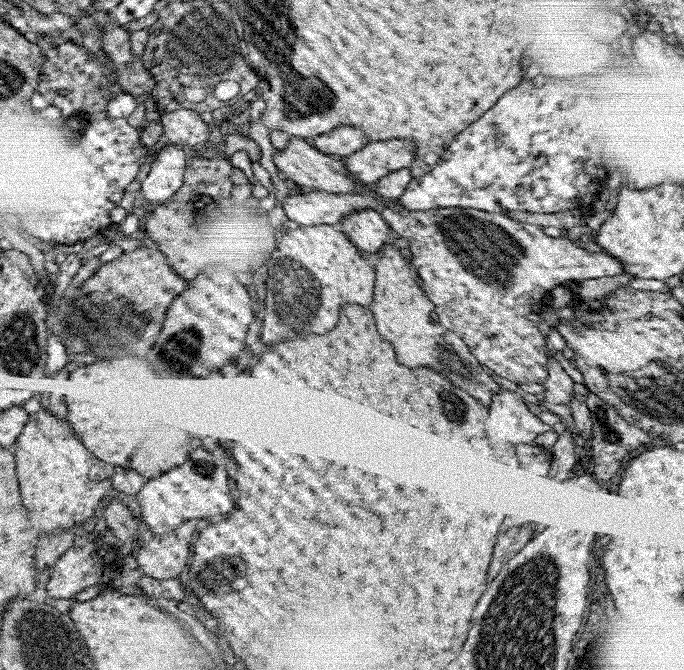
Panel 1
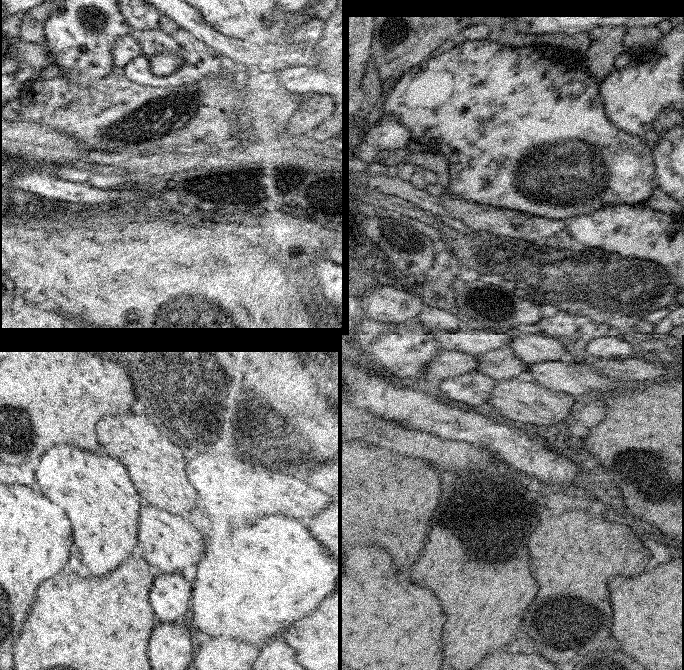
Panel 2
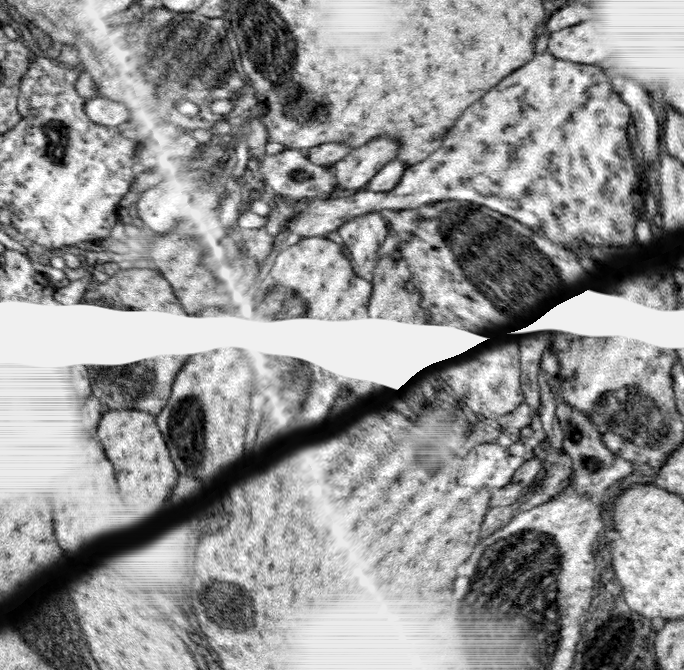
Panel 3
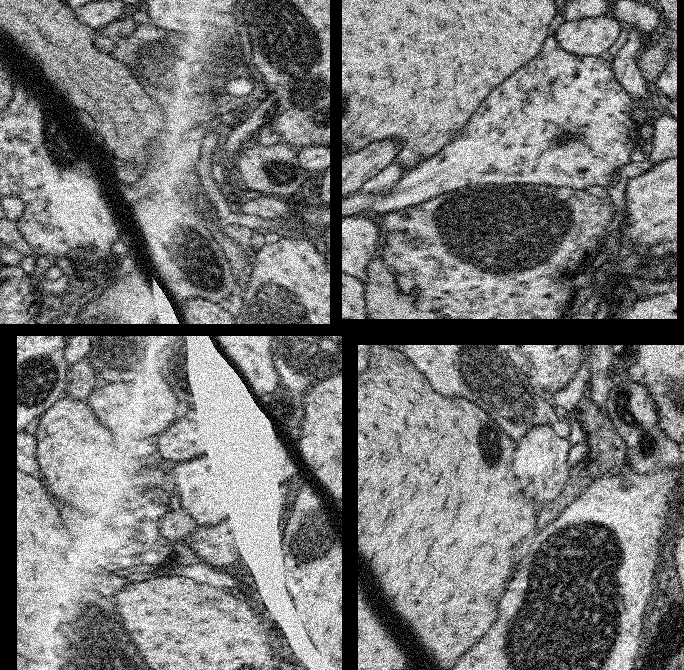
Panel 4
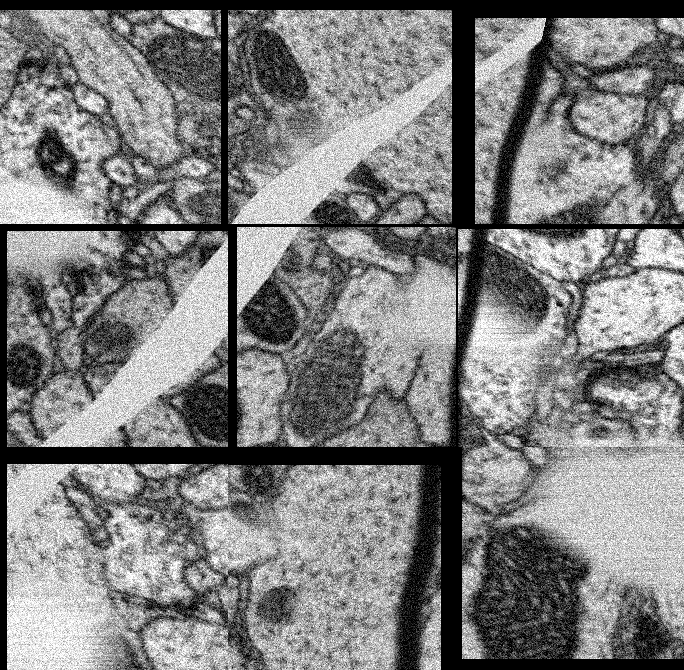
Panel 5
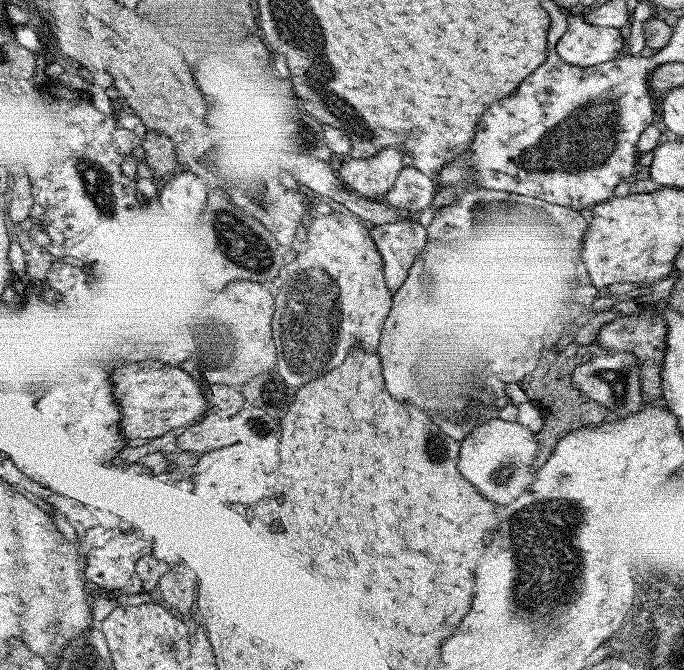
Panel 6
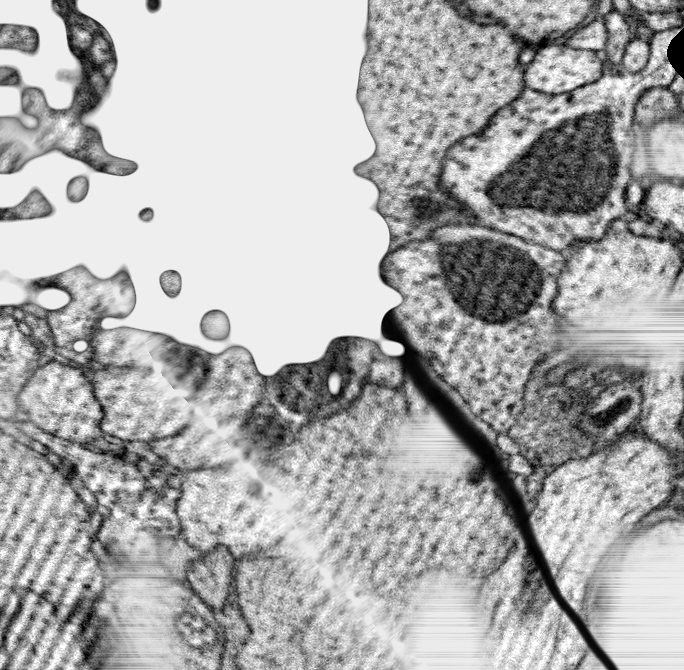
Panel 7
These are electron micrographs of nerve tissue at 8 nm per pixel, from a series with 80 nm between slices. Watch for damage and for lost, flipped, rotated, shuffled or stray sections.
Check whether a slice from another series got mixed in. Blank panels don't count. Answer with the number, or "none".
2

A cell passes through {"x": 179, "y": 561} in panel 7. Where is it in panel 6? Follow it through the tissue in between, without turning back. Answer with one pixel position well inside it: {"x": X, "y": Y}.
{"x": 151, "y": 570}

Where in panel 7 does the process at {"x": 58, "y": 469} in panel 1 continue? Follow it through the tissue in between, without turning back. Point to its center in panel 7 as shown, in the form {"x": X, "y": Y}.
{"x": 58, "y": 403}

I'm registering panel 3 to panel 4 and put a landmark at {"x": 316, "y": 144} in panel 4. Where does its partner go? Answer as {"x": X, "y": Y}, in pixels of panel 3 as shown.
{"x": 318, "y": 145}

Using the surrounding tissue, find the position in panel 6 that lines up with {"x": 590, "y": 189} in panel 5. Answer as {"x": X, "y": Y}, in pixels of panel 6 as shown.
{"x": 581, "y": 106}

